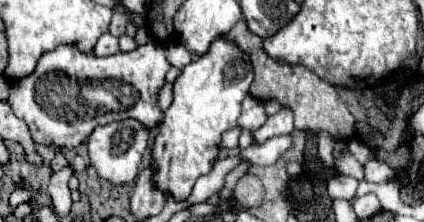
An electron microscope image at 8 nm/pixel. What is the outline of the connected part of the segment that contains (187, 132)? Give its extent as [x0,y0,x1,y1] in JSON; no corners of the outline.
[153,35,253,201]

